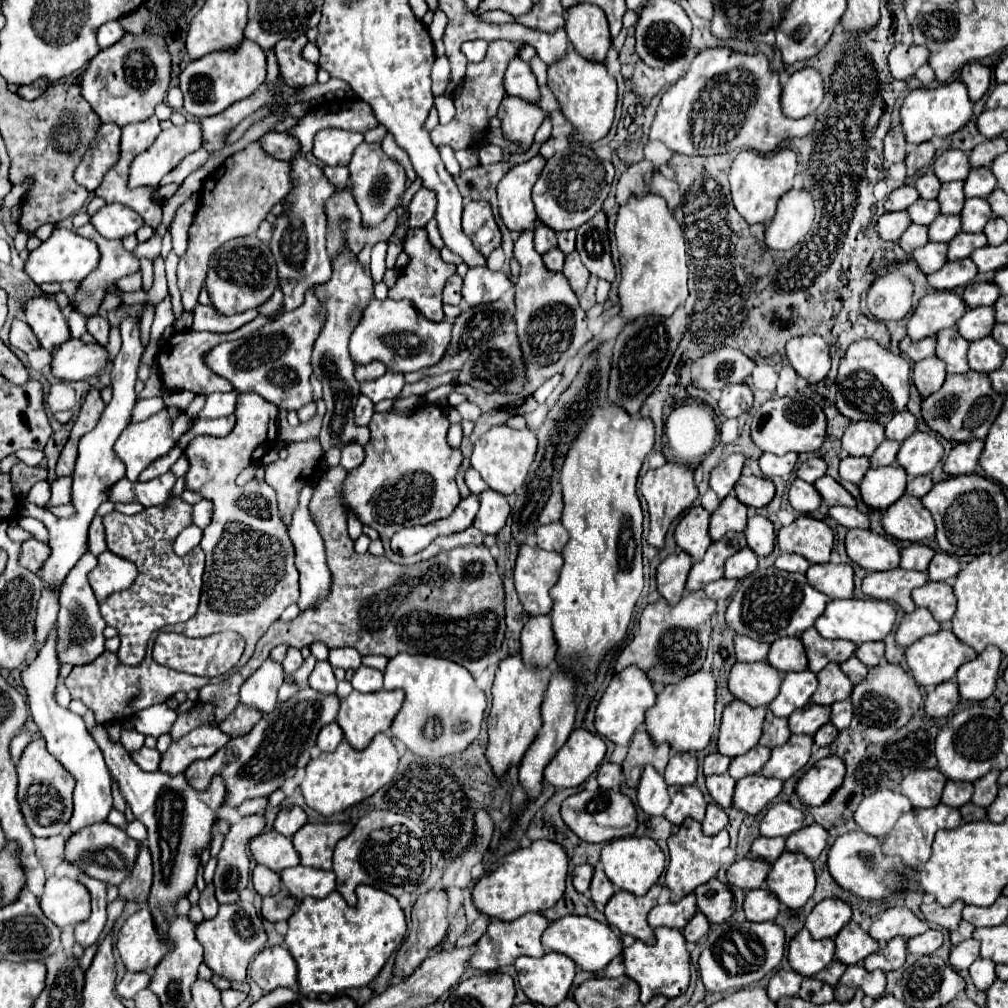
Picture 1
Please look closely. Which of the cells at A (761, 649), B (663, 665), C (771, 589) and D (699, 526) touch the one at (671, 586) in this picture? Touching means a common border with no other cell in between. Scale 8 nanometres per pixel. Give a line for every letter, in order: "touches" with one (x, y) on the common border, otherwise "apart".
A: apart
B: touches (676, 603)
C: apart
D: touches (688, 553)

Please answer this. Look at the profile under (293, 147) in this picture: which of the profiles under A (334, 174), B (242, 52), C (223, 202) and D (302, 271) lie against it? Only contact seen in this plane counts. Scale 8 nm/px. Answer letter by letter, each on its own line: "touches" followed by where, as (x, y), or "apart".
A: apart
B: apart
C: touches (271, 154)
D: touches (295, 157)

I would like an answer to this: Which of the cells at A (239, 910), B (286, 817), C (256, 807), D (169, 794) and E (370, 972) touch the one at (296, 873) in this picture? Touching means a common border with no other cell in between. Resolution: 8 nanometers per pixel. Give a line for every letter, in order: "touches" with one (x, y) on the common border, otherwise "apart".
A: apart
B: apart
C: apart
D: apart
E: touches (316, 897)

